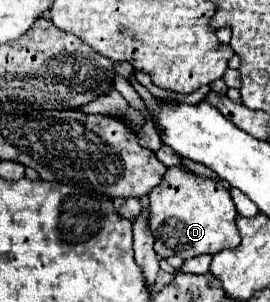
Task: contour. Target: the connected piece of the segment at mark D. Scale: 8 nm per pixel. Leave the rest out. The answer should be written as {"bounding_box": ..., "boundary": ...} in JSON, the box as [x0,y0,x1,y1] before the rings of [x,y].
{"bounding_box":[148,168,240,258],"boundary":[[[168,168],[162,184],[148,194],[148,228],[154,234],[154,250],[158,256],[168,258],[178,254],[194,258],[200,254],[216,254],[232,250],[240,244],[236,230],[236,208],[228,188],[204,176],[188,174],[180,168]]]}

